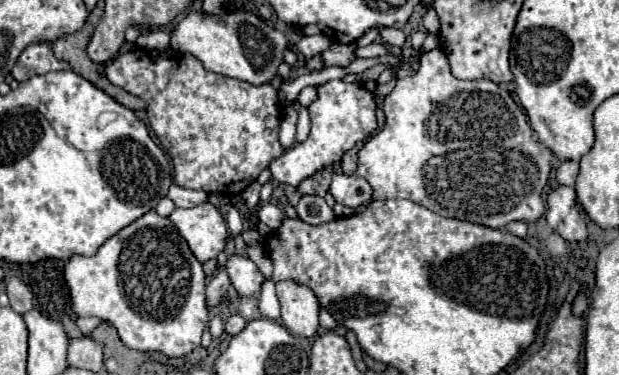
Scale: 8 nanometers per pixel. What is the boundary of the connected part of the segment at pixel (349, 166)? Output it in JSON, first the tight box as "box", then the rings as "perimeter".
{"box":[342,144,362,174],"perimeter":[[[358,144],[358,146],[354,146],[350,152],[346,152],[346,156],[342,158],[342,170],[346,172],[346,174],[354,174],[356,172],[356,168],[358,168],[358,150],[362,148],[362,144]]]}

